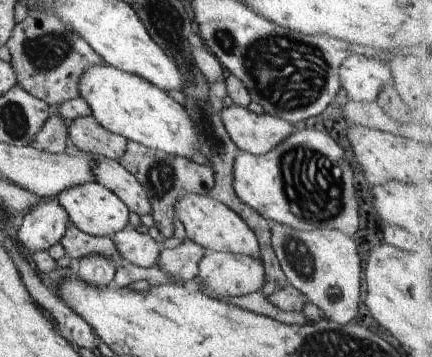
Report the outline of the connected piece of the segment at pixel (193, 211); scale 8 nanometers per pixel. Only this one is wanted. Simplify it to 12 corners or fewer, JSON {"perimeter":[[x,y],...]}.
{"perimeter":[[209,194],[175,197],[186,239],[261,259],[253,229]]}

